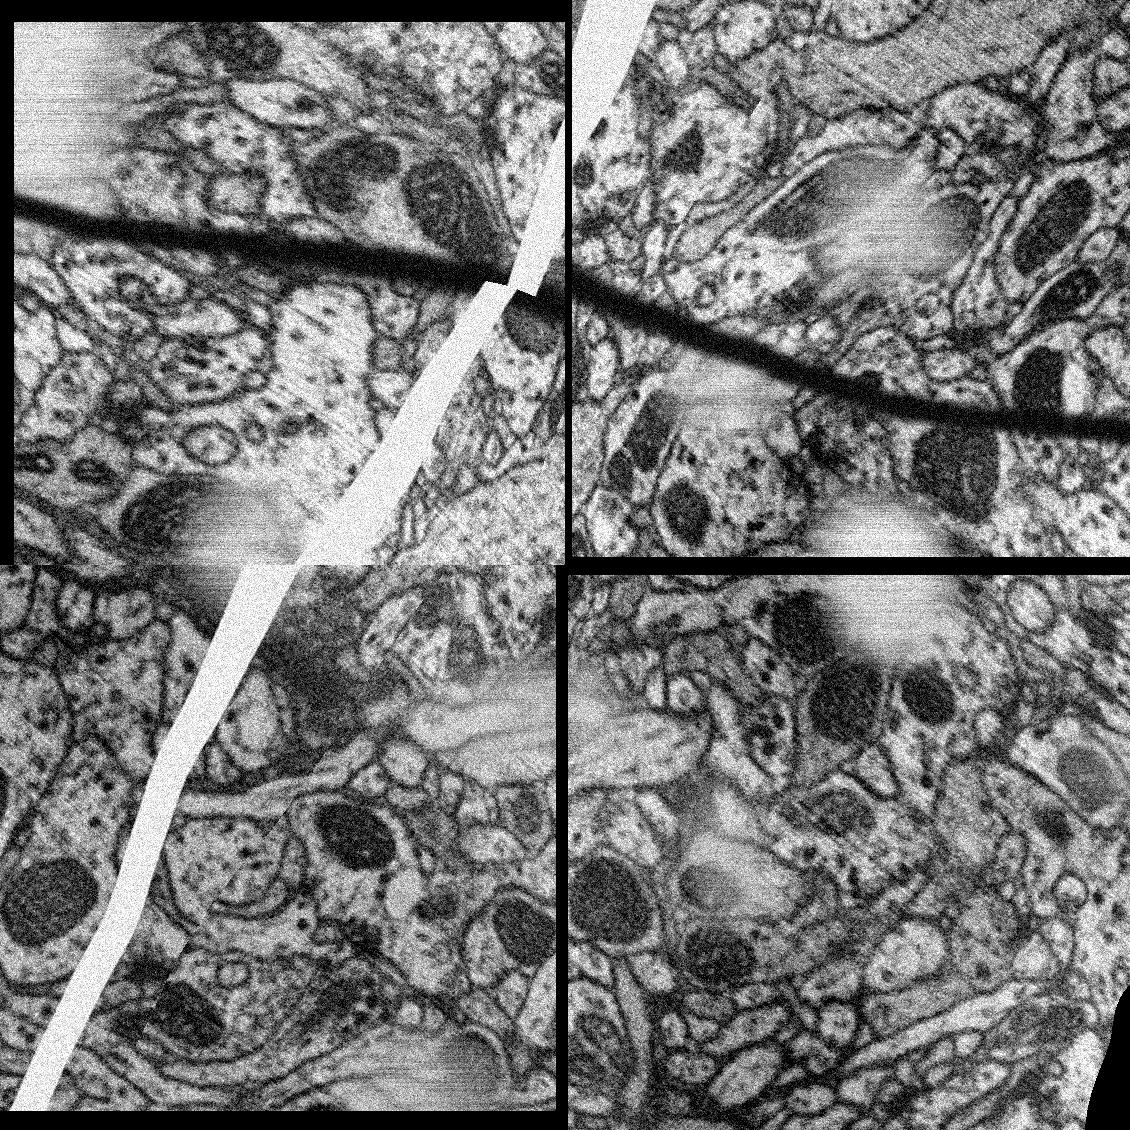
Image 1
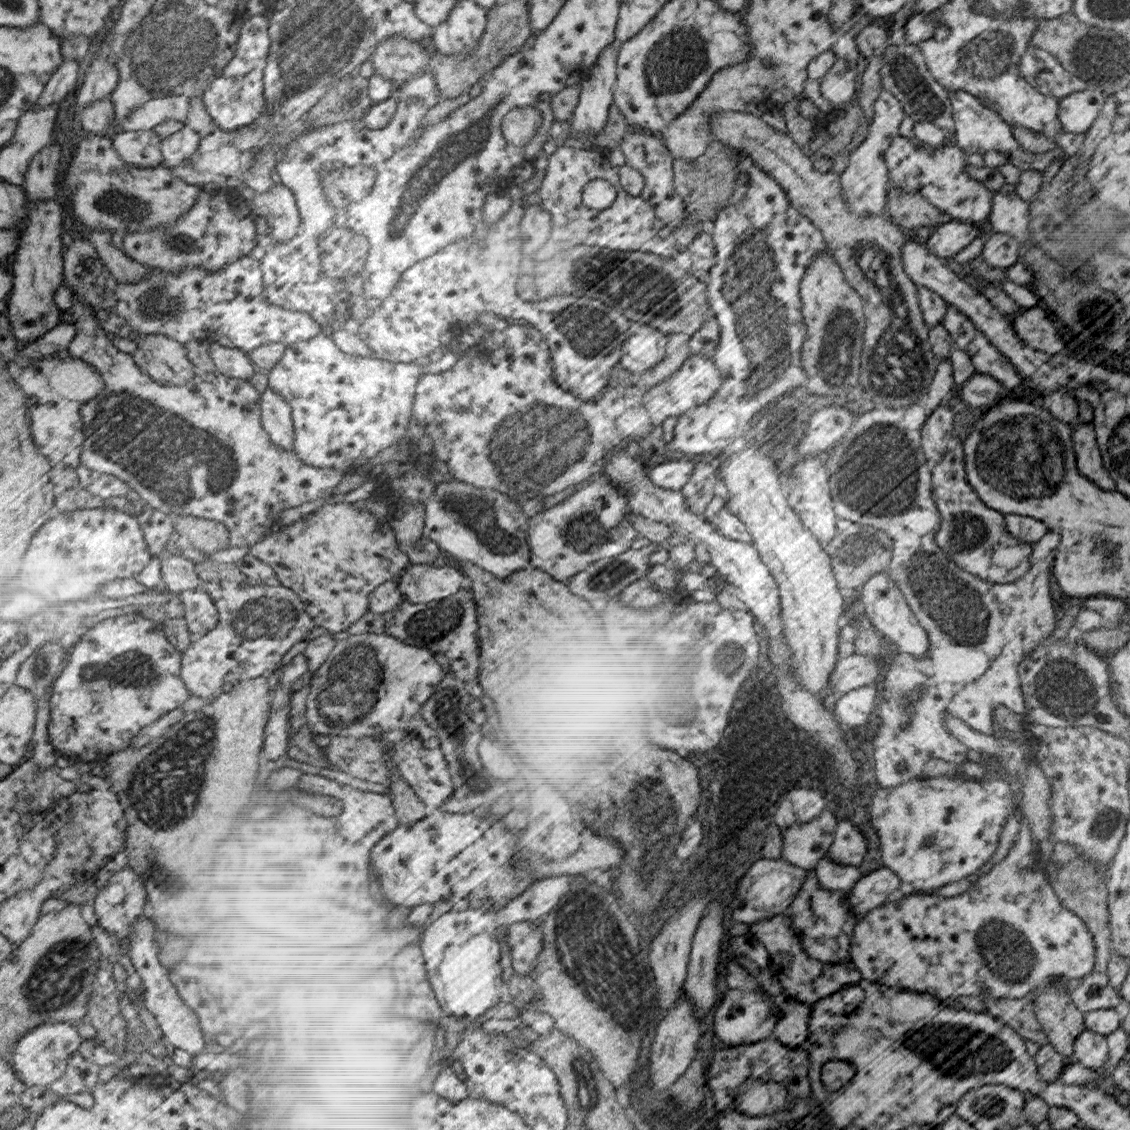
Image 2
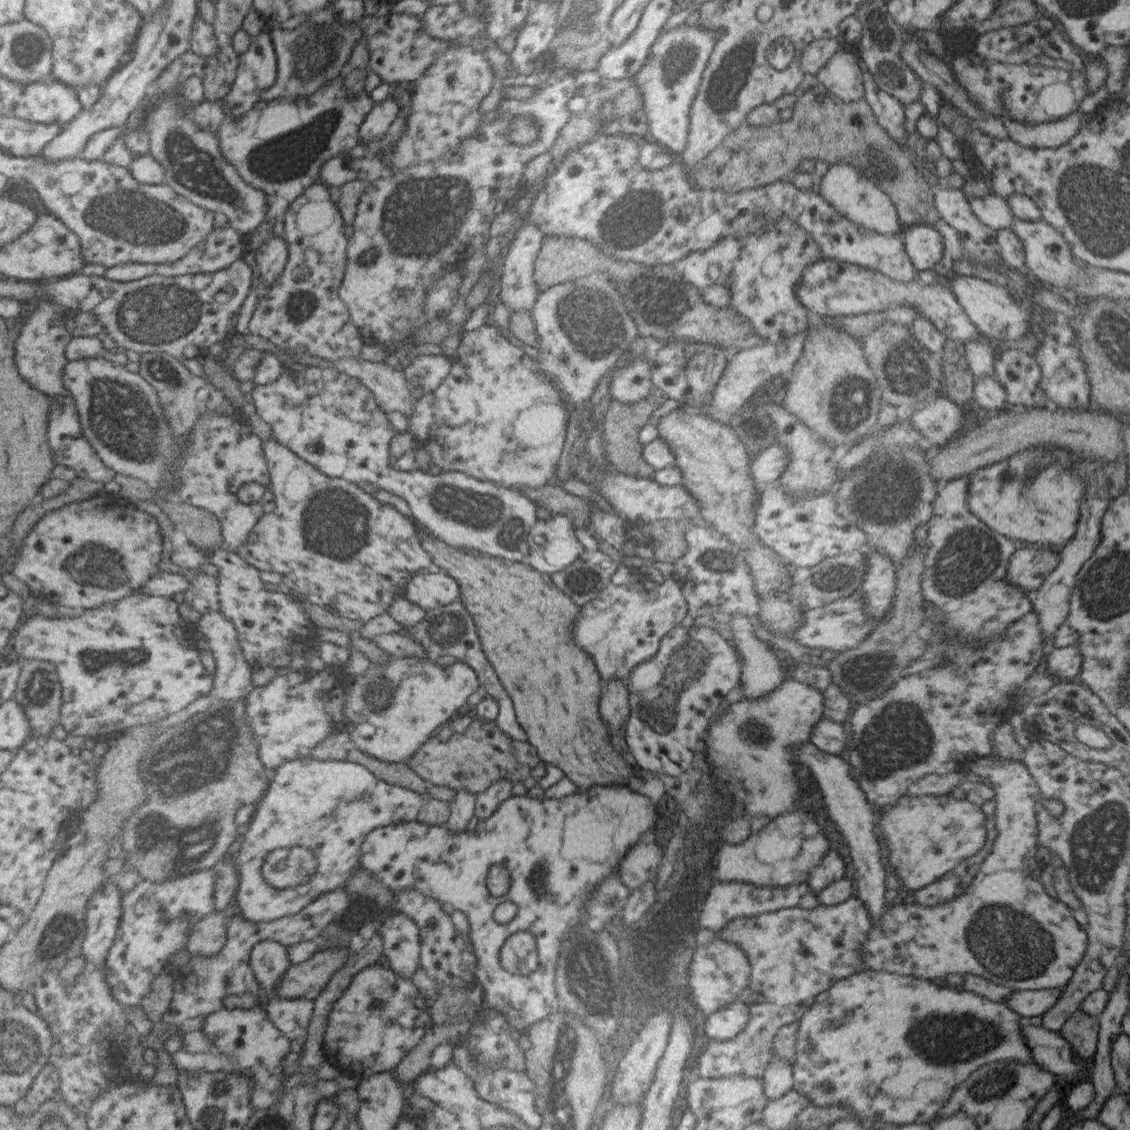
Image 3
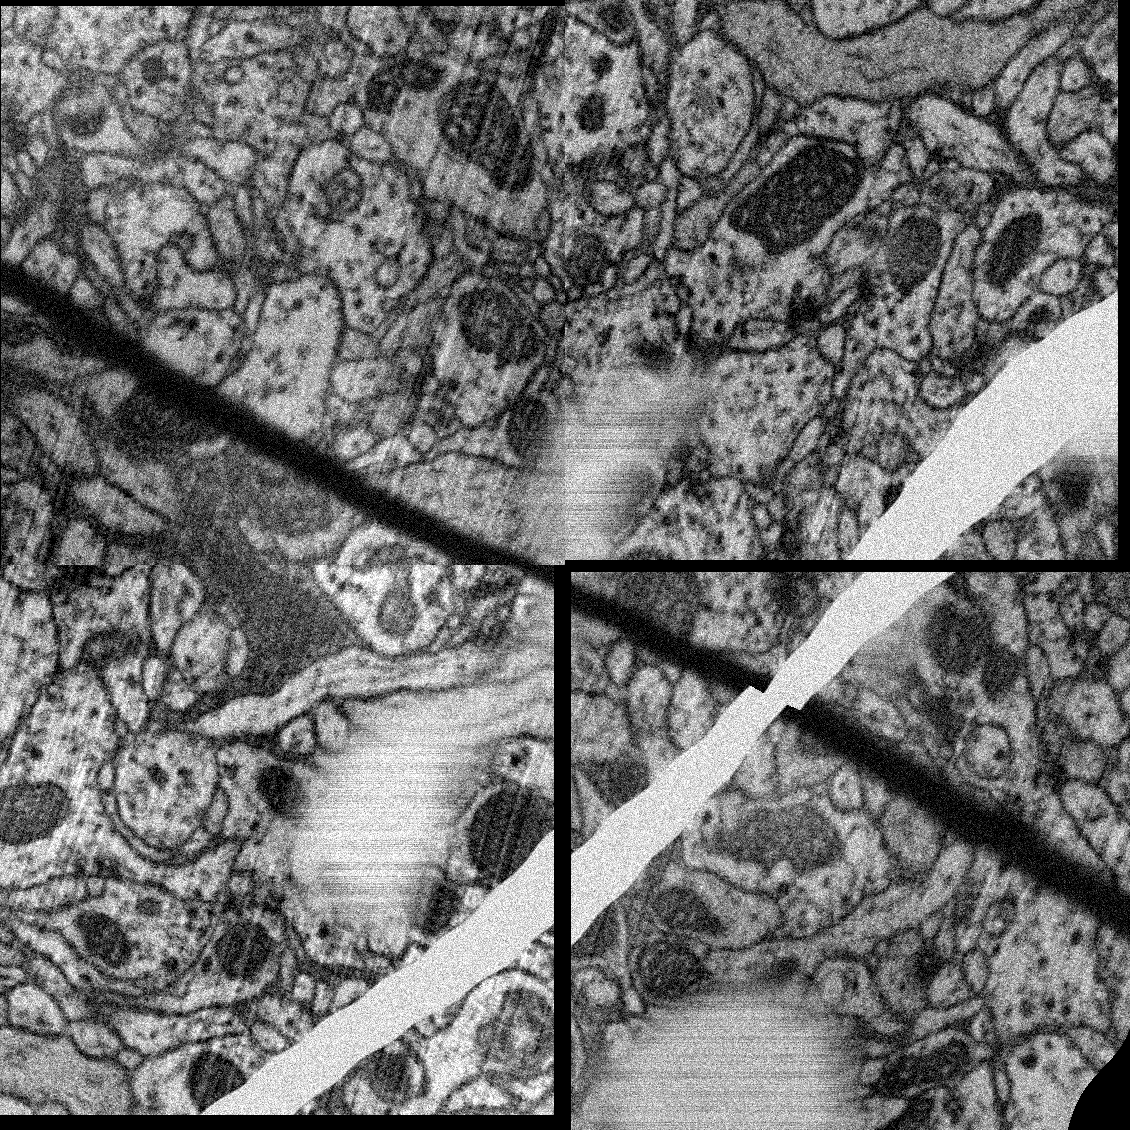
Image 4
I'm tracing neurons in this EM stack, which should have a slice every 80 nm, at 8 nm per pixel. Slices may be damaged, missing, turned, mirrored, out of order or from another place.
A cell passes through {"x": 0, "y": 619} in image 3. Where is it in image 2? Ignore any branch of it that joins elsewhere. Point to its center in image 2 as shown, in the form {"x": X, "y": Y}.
{"x": 24, "y": 604}

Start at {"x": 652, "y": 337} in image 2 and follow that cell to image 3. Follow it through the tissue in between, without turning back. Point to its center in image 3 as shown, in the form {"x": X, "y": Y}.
{"x": 632, "y": 385}

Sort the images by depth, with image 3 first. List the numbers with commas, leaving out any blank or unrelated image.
3, 1, 4, 2

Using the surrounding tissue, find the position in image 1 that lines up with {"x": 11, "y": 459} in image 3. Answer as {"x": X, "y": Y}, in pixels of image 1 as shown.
{"x": 848, "y": 73}

